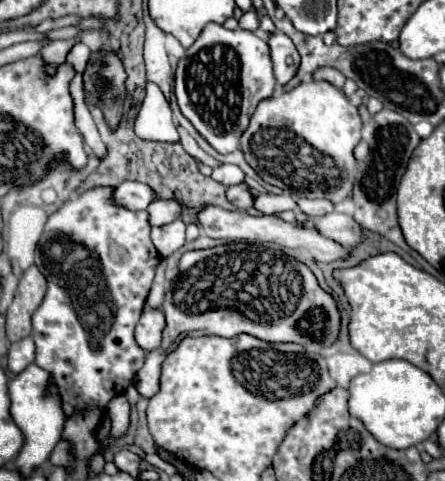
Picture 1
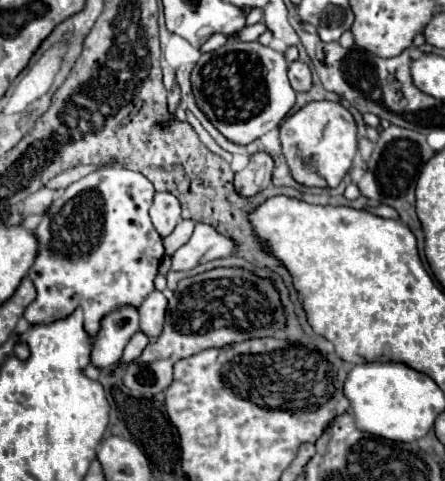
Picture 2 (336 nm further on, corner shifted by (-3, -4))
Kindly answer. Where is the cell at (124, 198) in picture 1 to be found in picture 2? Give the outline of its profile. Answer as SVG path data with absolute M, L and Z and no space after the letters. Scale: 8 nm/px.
M155 192L149 214L151 214L155 230L159 232L161 238L165 238L175 230L175 226L181 220L179 200L173 194L167 194L167 192Z

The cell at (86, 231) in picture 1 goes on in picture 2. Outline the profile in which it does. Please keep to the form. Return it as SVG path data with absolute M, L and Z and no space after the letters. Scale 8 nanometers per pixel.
M119 166L97 168L89 176L65 188L63 196L57 198L43 214L43 220L35 232L39 246L35 262L29 268L29 278L37 288L37 298L25 310L27 324L55 322L55 318L67 318L71 310L81 308L85 316L87 336L95 340L101 328L101 320L109 312L123 306L133 306L135 310L139 310L141 302L153 292L153 280L165 256L161 236L157 234L149 218L153 194L155 188L143 174Z

